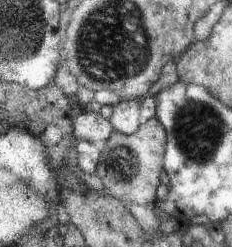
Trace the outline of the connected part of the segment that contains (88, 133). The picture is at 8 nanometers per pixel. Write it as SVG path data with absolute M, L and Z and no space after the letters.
M79 110L75 119L75 137L78 141L88 140L103 146L117 131L113 121L100 113Z

